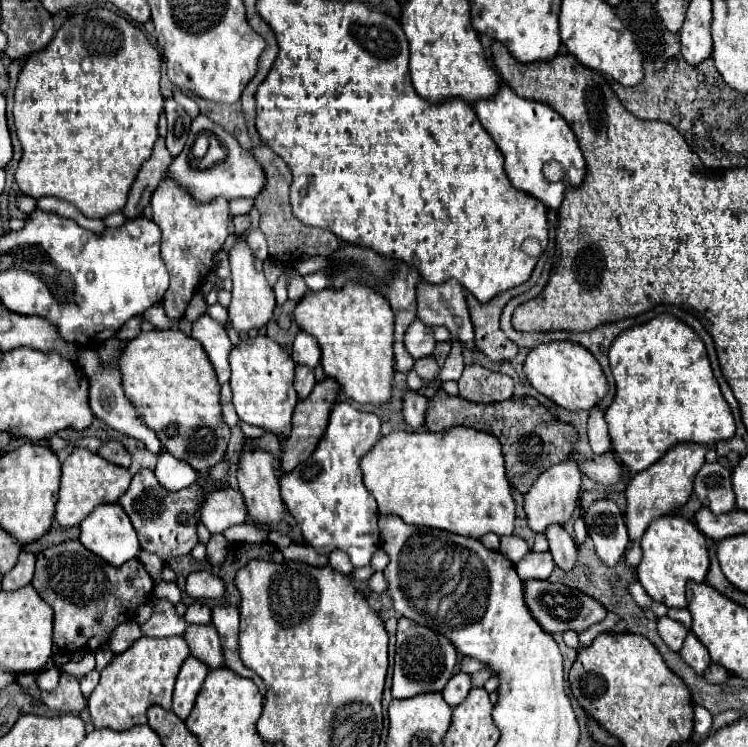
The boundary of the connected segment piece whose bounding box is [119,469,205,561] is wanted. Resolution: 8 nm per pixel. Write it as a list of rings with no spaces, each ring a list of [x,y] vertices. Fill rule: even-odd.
[[[143,469],[133,477],[127,493],[119,499],[119,505],[129,515],[131,523],[139,535],[141,549],[151,551],[165,561],[171,557],[181,557],[181,555],[191,553],[191,549],[199,543],[193,519],[197,517],[197,509],[199,509],[203,497],[205,497],[205,493],[199,485],[185,487],[183,491],[177,491],[177,493],[165,493],[165,489],[161,489],[161,485],[157,485],[157,477],[153,475],[153,471]],[[181,513],[187,513],[189,521],[183,523],[179,519]]]

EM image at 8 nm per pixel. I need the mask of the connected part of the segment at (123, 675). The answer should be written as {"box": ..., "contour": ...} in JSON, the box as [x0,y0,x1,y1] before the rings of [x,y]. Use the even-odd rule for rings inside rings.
{"box":[89,637,189,731],"contour":[[[141,637],[125,653],[115,655],[101,671],[101,681],[89,697],[93,725],[127,731],[145,723],[145,713],[151,705],[159,705],[169,711],[177,673],[189,653],[189,645],[183,637]]]}

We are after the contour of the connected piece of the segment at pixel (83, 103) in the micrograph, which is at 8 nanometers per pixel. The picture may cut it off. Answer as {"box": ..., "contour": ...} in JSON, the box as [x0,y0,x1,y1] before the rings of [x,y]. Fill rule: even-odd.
{"box":[13,9,163,219],"contour":[[[95,9],[91,29],[87,15],[65,21],[53,41],[27,59],[15,87],[13,117],[23,145],[23,157],[15,171],[19,189],[35,199],[57,197],[69,201],[85,217],[103,219],[121,211],[141,165],[151,157],[153,143],[157,141],[157,121],[163,111],[159,71],[159,51],[133,23],[115,11]]]}

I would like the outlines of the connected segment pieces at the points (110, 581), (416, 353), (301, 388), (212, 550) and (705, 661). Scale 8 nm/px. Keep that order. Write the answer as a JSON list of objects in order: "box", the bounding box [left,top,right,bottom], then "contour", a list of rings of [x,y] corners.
[{"box":[31,541,155,653],"contour":[[[65,541],[41,551],[37,555],[31,585],[53,607],[53,643],[65,653],[81,649],[95,651],[105,645],[117,625],[135,619],[137,607],[149,601],[155,587],[153,579],[137,559],[131,559],[121,567],[113,567],[85,549],[79,541]]]},{"box":[403,319,435,359],"contour":[[[415,319],[413,325],[409,325],[409,329],[405,331],[403,343],[413,359],[429,357],[429,355],[433,355],[433,349],[435,349],[433,331],[425,323],[421,323],[419,319]]]},{"box":[295,365,315,399],"contour":[[[297,365],[295,367],[295,391],[297,391],[299,399],[305,399],[311,393],[313,385],[315,385],[313,369],[305,367],[305,365]]]},{"box":[206,535,228,565],"contour":[[[211,535],[209,543],[206,545],[207,559],[211,565],[220,565],[225,561],[225,557],[228,551],[228,542],[226,538],[219,535]]]},{"box":[679,633,711,675],"contour":[[[689,633],[685,637],[685,643],[683,643],[679,655],[699,675],[705,671],[705,667],[709,667],[709,661],[711,661],[707,649],[701,645],[701,641],[697,641],[697,637],[693,637],[693,633]]]}]

